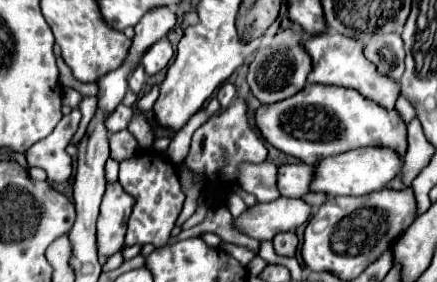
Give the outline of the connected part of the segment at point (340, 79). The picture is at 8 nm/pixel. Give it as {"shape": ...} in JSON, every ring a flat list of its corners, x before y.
{"shape":[[323,31,319,35,307,35,301,45,303,45,303,49,309,53,309,57,313,61,313,71,307,77,309,83,351,87,351,89,357,89,367,99,373,99,375,103,381,103,387,109,395,107,395,99,399,95,399,85,393,79,377,73,375,65,371,65,363,57,363,43,361,41,345,37,341,33,335,33,335,37,333,37,333,33]]}

